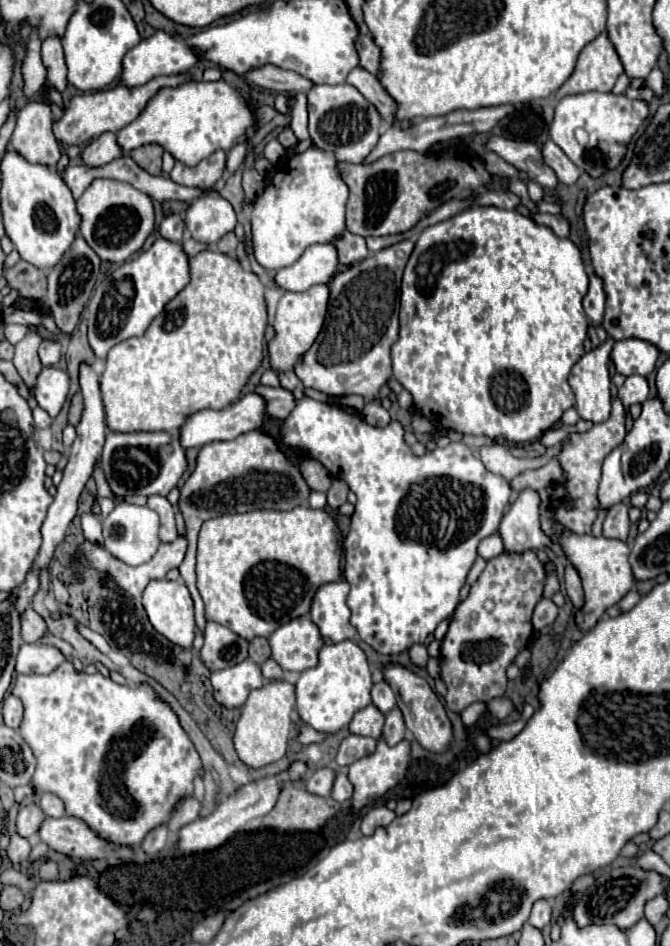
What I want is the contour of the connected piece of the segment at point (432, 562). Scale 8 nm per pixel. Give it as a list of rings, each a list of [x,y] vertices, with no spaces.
[[[311,398],[299,400],[293,414],[283,422],[281,442],[311,452],[329,474],[345,480],[357,496],[345,538],[343,576],[351,584],[347,604],[353,612],[351,622],[359,636],[381,654],[399,654],[411,644],[423,644],[427,634],[455,610],[459,590],[477,558],[477,544],[497,532],[511,496],[509,482],[489,472],[479,456],[463,442],[451,442],[445,448],[415,456],[405,442],[401,422],[393,420],[385,428],[373,428],[365,424],[359,414],[349,414],[337,404]]]

